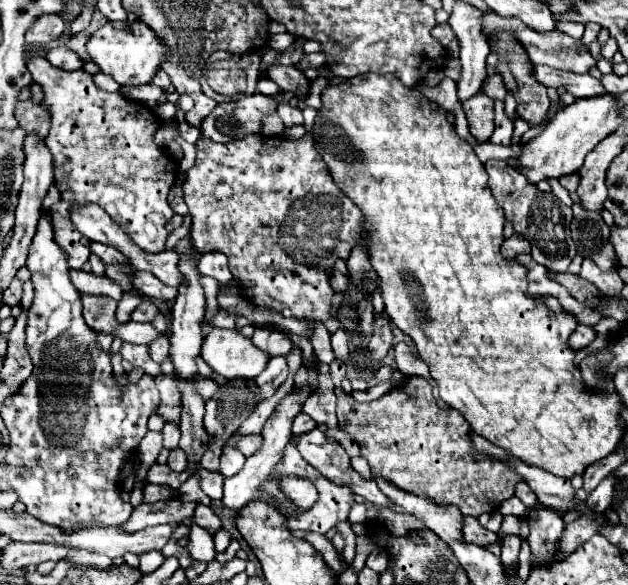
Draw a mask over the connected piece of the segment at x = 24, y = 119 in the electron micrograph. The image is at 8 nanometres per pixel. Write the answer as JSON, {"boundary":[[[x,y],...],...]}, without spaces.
{"boundary":[[[24,101],[24,105],[16,107],[16,121],[20,127],[26,129],[26,133],[36,131],[38,135],[46,137],[50,129],[50,113],[44,107],[44,103],[34,103],[34,101]]]}

